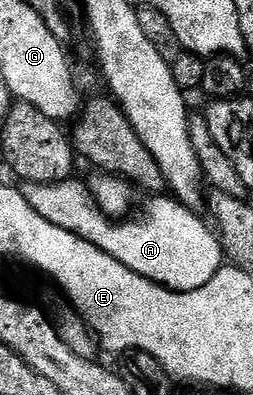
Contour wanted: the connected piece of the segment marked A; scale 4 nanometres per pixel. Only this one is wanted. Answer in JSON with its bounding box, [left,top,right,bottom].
[21,178,224,292]

